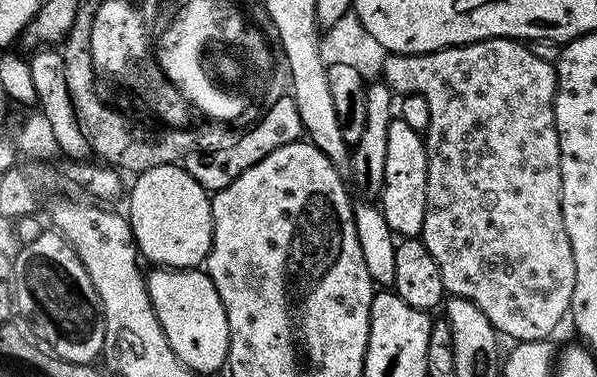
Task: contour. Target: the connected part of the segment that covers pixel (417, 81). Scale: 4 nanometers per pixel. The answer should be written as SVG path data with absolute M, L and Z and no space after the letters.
M481 40L478 44L460 44L457 48L440 48L438 52L424 52L423 54L415 54L414 56L398 56L389 54L385 57L385 65L381 70L384 84L389 87L390 92L394 94L419 94L423 98L427 98L427 106L431 106L431 122L429 123L428 132L424 133L423 139L425 149L427 150L427 206L423 214L423 230L419 239L427 246L427 250L431 250L431 258L435 258L435 266L439 266L439 274L443 278L443 286L449 296L462 296L471 302L475 302L475 306L479 306L479 310L483 310L483 314L487 314L487 318L491 322L491 326L497 329L502 337L510 336L510 341L520 342L523 340L549 340L552 332L561 324L561 319L570 315L569 307L571 306L571 298L575 290L575 258L571 250L571 238L567 238L567 226L563 222L563 202L561 201L561 151L559 150L559 134L555 126L555 110L553 103L555 102L555 94L557 93L557 69L552 63L544 61L538 55L533 54L528 43L519 40Z

